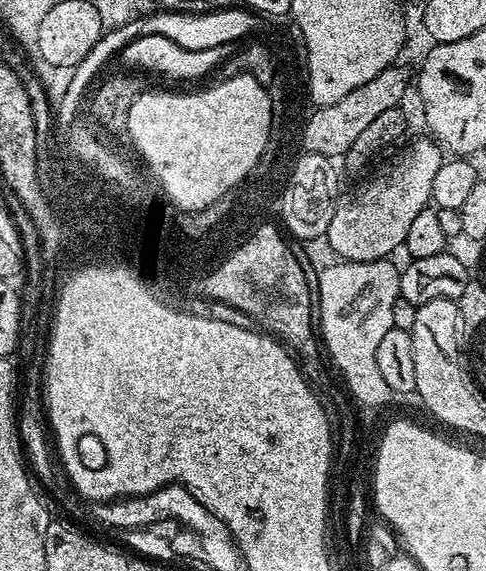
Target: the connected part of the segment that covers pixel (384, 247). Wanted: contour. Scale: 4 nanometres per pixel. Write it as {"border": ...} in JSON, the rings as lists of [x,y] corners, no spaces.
{"border":[[[425,136],[413,144],[389,170],[376,174],[361,190],[345,197],[330,220],[326,243],[346,262],[380,262],[406,240],[406,231],[418,212],[432,202],[432,181],[442,161],[442,150],[431,137]]]}

